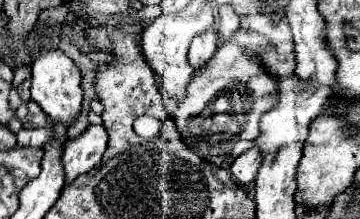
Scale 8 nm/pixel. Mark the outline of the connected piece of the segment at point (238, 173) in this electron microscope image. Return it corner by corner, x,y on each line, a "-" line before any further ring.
254,143
248,151
244,151
240,157
234,159
230,171
232,171
232,177
242,183
242,185
248,185
256,173
258,173
258,167
262,163
262,151
258,149
258,145

